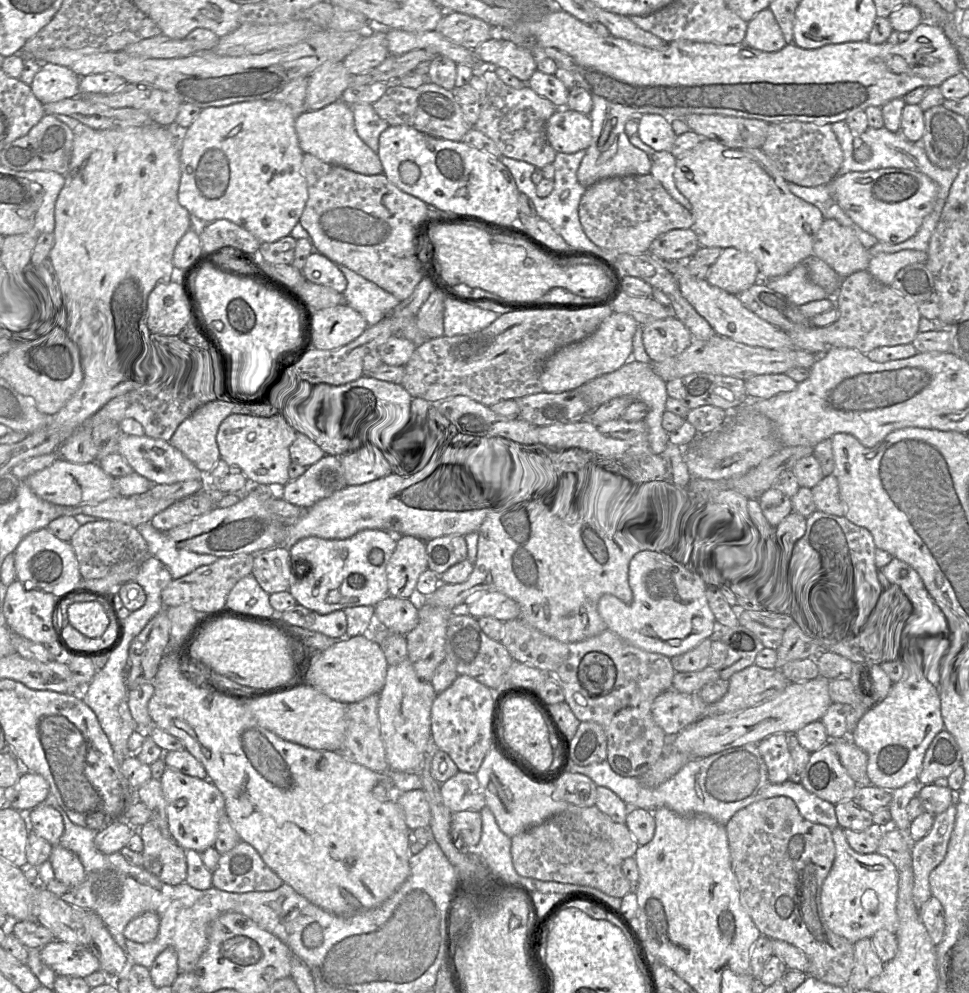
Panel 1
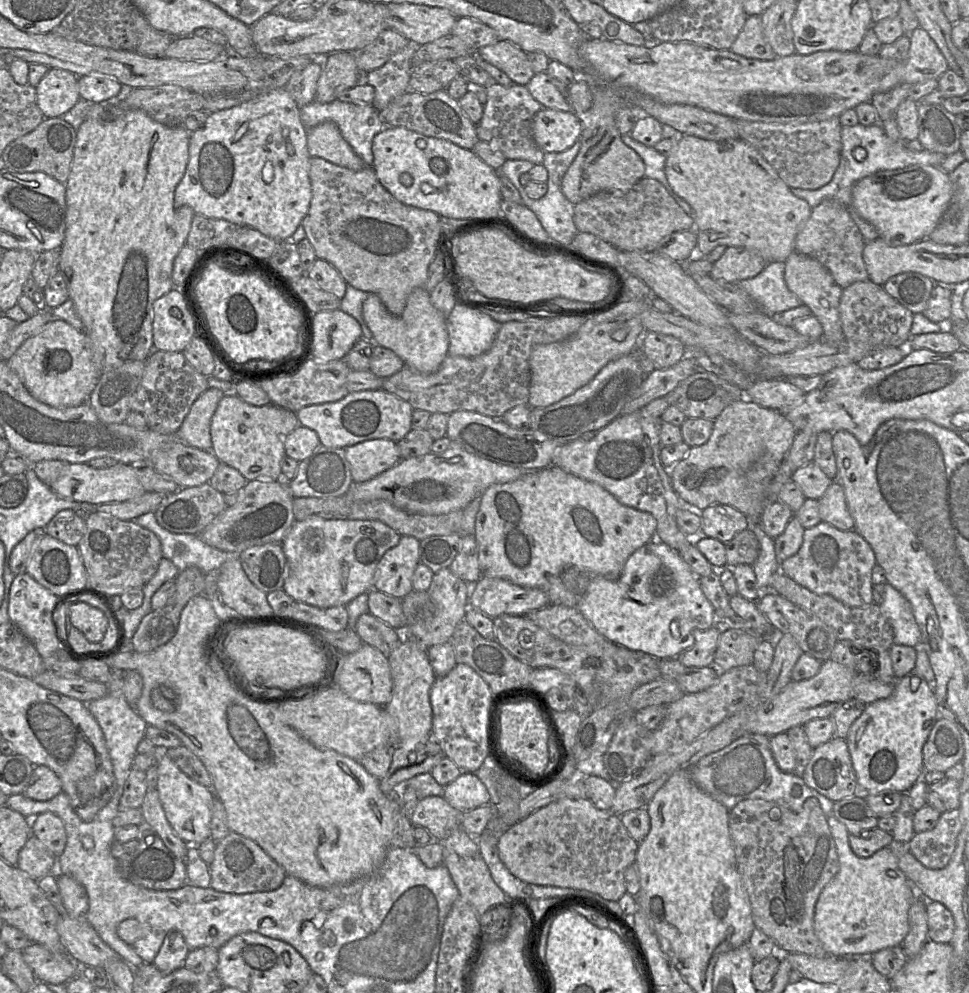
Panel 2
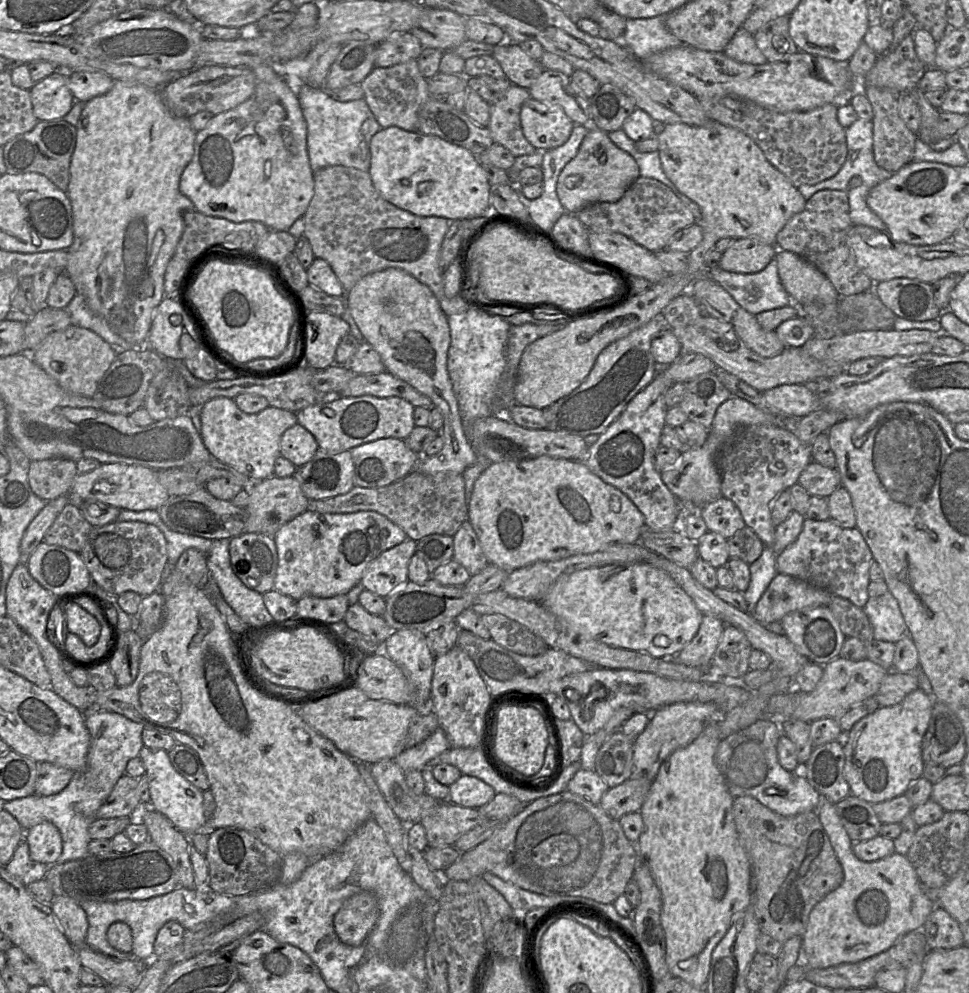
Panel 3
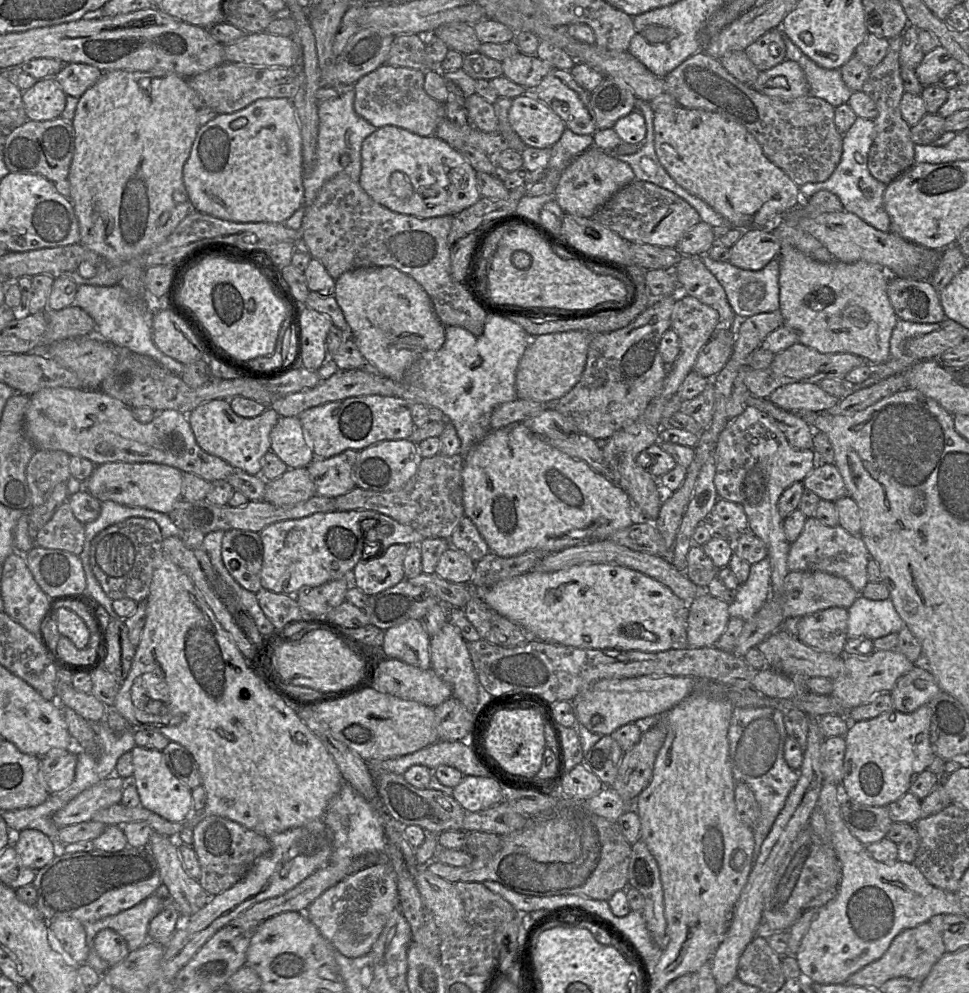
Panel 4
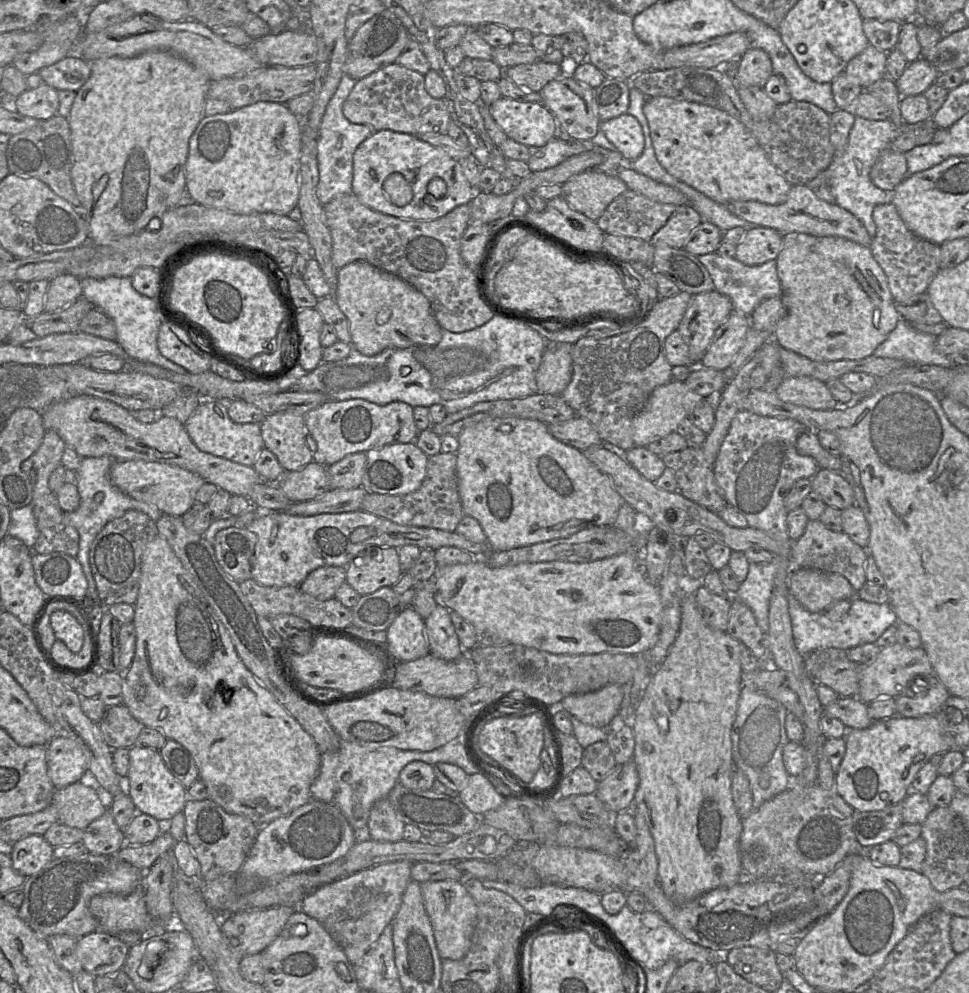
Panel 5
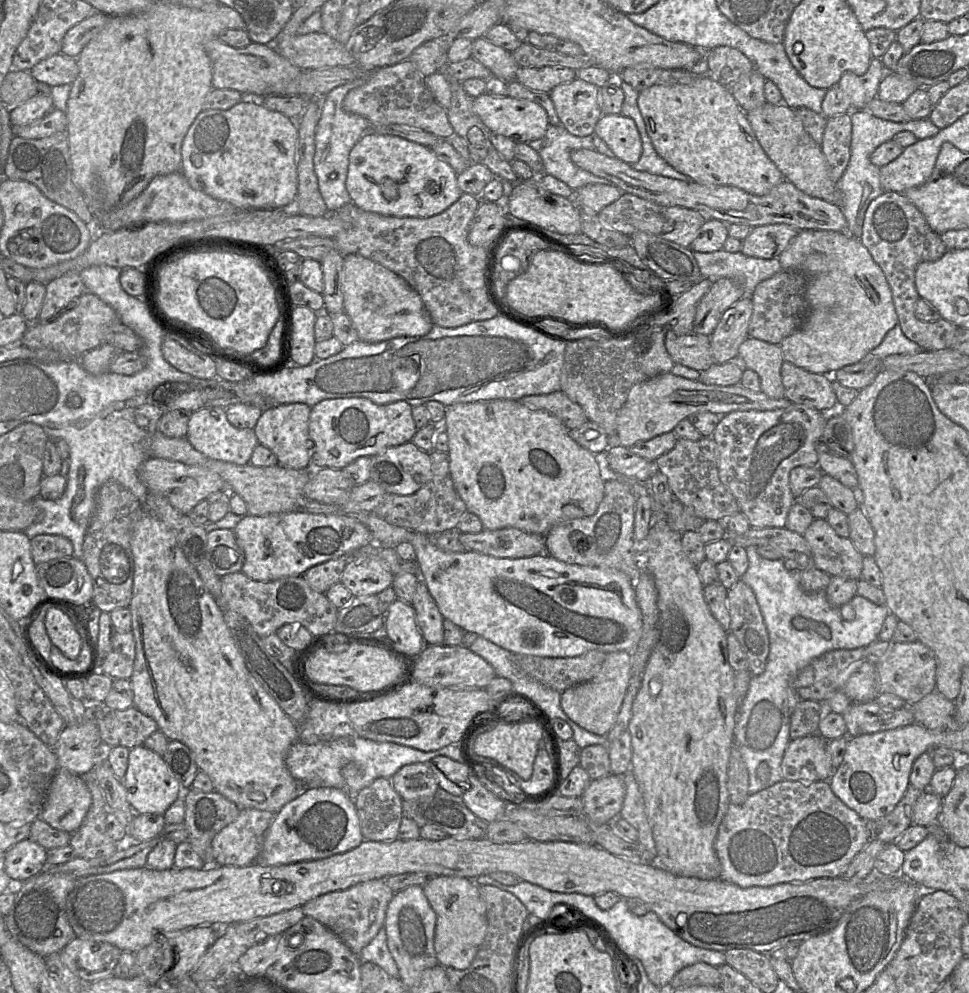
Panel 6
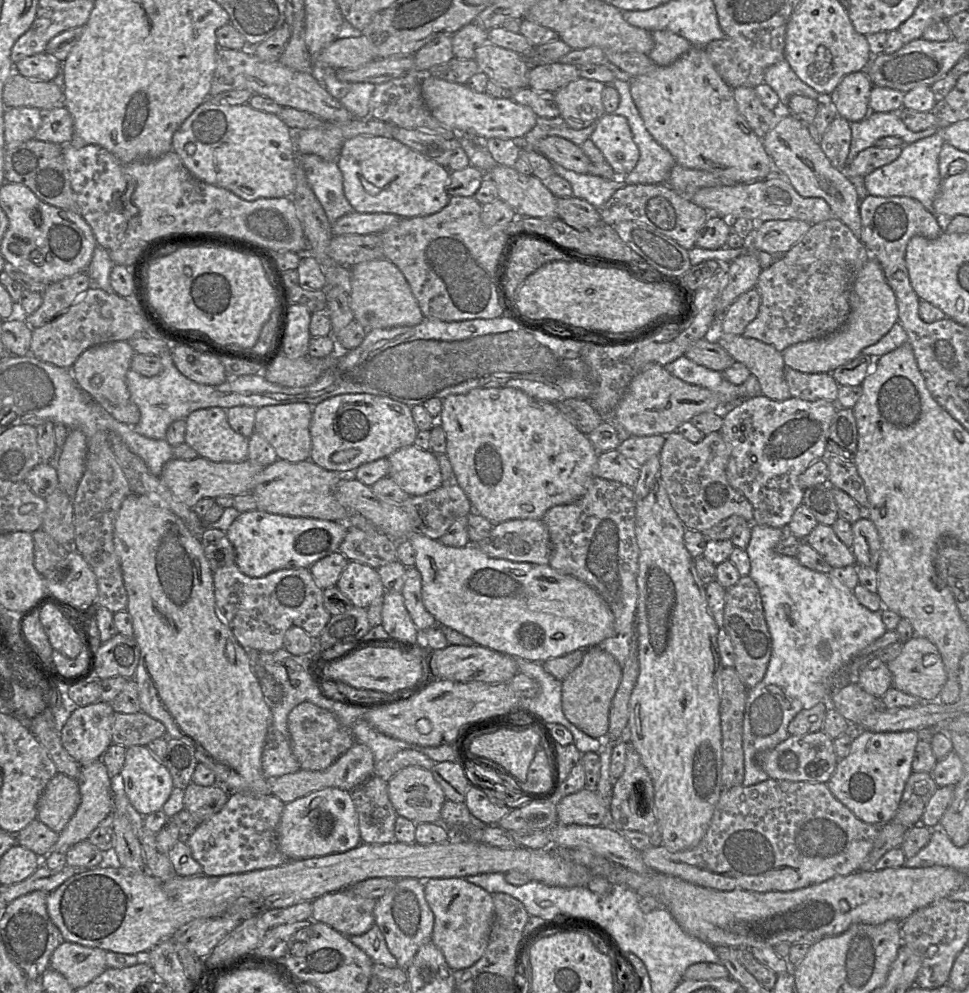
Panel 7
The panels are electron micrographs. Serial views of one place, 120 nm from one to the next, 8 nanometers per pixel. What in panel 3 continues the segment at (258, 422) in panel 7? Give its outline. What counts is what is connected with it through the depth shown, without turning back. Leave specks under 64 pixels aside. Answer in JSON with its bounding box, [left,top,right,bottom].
[280,422,318,467]

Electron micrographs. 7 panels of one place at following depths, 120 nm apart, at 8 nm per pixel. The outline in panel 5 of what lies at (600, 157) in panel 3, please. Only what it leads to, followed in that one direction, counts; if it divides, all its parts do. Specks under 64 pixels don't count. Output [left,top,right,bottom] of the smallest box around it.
[561,170,627,222]

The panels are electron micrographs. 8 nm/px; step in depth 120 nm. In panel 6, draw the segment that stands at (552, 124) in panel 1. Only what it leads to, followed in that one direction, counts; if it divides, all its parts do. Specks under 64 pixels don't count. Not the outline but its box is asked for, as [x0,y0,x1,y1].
[472,93,550,144]

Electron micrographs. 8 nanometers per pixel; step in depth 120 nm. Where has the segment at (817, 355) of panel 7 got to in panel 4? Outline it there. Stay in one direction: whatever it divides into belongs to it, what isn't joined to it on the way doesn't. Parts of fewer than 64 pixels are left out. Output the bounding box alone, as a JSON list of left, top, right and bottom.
[779,245,898,366]

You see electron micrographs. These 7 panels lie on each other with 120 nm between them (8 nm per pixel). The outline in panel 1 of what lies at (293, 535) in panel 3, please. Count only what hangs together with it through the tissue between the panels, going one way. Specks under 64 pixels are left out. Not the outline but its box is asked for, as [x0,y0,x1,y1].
[288,529,396,614]

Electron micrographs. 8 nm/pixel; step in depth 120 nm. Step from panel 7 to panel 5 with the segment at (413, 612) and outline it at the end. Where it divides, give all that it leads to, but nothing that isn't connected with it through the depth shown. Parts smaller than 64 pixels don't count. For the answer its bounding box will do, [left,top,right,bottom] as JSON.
[424,604,467,661]

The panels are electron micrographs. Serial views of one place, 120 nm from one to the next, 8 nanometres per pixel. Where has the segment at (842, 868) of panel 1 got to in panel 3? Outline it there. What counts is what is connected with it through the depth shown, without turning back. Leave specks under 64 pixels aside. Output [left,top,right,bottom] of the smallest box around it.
[801,795,937,969]

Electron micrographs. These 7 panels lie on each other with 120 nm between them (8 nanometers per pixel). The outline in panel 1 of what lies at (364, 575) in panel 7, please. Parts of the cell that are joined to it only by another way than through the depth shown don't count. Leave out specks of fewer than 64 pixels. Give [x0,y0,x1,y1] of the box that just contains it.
[386,536,428,596]

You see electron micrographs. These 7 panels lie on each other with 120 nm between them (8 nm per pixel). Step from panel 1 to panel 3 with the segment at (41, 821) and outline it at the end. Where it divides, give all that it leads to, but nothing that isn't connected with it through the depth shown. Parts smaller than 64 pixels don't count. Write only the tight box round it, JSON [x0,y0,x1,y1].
[24,822,62,865]

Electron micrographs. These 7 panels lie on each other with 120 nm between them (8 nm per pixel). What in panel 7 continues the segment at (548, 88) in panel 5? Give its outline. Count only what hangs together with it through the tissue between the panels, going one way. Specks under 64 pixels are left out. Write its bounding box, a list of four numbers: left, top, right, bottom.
[554,77,606,128]

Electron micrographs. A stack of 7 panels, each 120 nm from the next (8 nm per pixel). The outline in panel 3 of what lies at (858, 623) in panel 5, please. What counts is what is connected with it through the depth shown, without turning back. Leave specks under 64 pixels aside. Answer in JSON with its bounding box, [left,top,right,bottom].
[862,591,910,644]

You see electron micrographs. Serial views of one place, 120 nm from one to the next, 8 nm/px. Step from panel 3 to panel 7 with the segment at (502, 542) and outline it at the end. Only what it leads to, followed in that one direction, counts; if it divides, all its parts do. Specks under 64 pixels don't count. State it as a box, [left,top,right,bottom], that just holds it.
[436,387,598,525]

